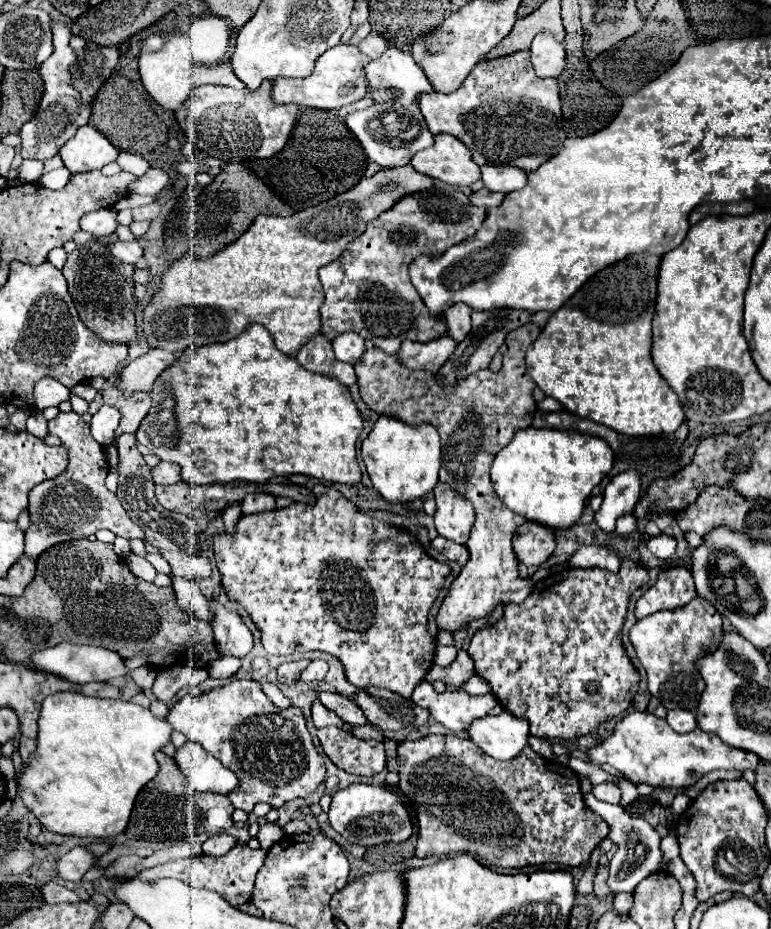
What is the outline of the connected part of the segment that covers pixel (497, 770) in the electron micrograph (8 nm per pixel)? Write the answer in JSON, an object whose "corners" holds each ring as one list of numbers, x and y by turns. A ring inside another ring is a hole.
{"corners":[[428,735,424,739,416,741,402,741,398,745,398,765,400,765,400,791,410,799,416,817,418,817,418,843,416,843,416,857,430,857,430,855,454,855,454,853,468,853,478,855,486,859,488,863,496,867,526,867,526,865,540,865,540,863,562,863,566,867,578,867,590,859,590,853,600,845,602,839,608,835,608,825,604,819,600,819,596,813,588,811,582,791,580,791,580,779,578,775,564,765,554,765,552,761,536,755,530,747,524,747,524,751,510,761,496,761,488,757,484,751,480,751,470,739,462,739,456,735]]}

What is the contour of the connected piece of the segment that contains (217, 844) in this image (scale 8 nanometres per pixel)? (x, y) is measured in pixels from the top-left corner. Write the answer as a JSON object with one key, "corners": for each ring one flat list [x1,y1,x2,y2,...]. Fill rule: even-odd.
{"corners":[[220,833,220,835,214,835,202,843,202,853,212,855,212,857,220,857,220,855,226,855,236,845,238,845,236,837,228,835,228,833]]}

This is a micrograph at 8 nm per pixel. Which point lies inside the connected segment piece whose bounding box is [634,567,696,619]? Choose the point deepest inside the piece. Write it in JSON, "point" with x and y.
{"point":[675,587]}

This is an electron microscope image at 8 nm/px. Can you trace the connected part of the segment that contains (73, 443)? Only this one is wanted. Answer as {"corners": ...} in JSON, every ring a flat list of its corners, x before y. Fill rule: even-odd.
{"corners":[[70,411,70,413,58,413,56,419,48,421,48,433,60,437,62,447,68,451,68,467,56,479,42,481,40,485,36,485,30,491,30,507,28,507,28,511,30,511,30,527,26,531,26,555,28,555,28,559,38,559,40,553,44,553,48,547,52,547,56,543,90,537,98,529,108,529,114,535,124,537,124,539,134,539,134,537,136,539,144,539,142,527,136,525,130,519,126,509,120,505,118,497,104,487,104,479,108,475,108,461,104,459,104,447,98,441,94,441,92,435,90,435,90,419,92,419,90,413,82,413,80,415,76,411]]}

